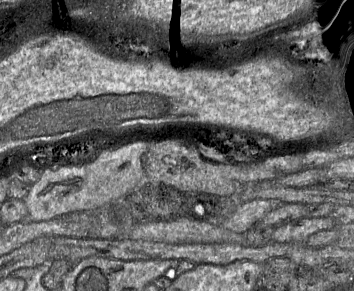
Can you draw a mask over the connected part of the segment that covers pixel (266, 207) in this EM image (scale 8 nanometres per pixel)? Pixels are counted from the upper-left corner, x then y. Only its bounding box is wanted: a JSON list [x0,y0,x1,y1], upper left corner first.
[220,198,282,233]

